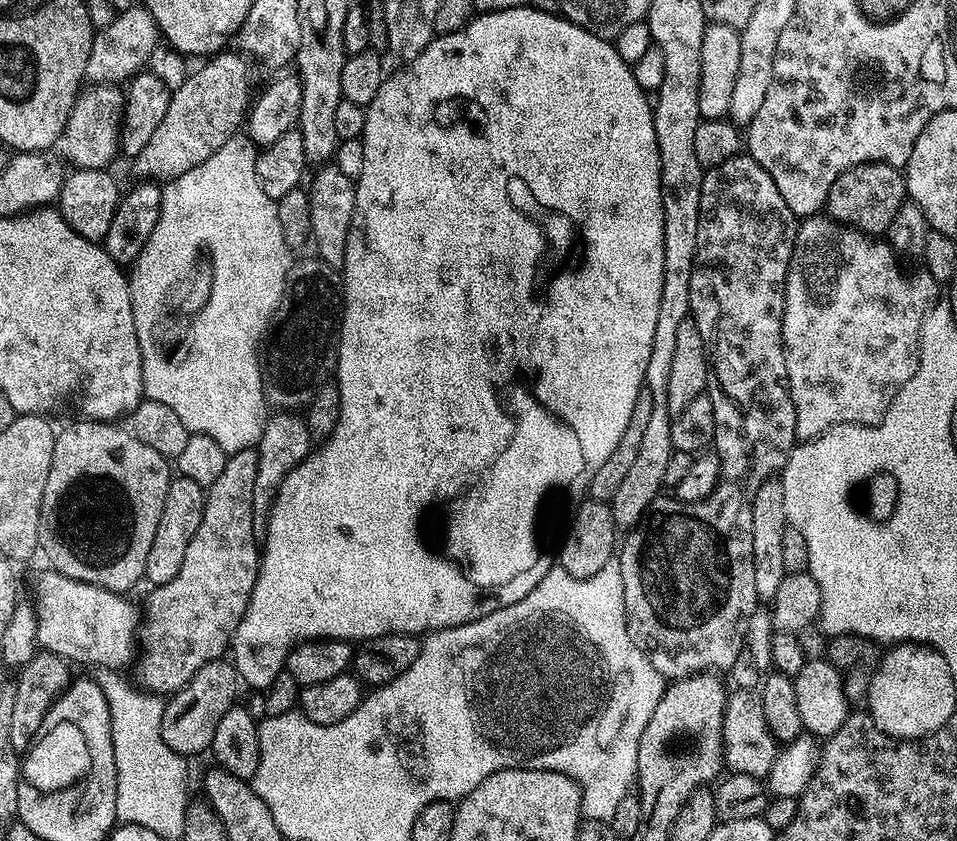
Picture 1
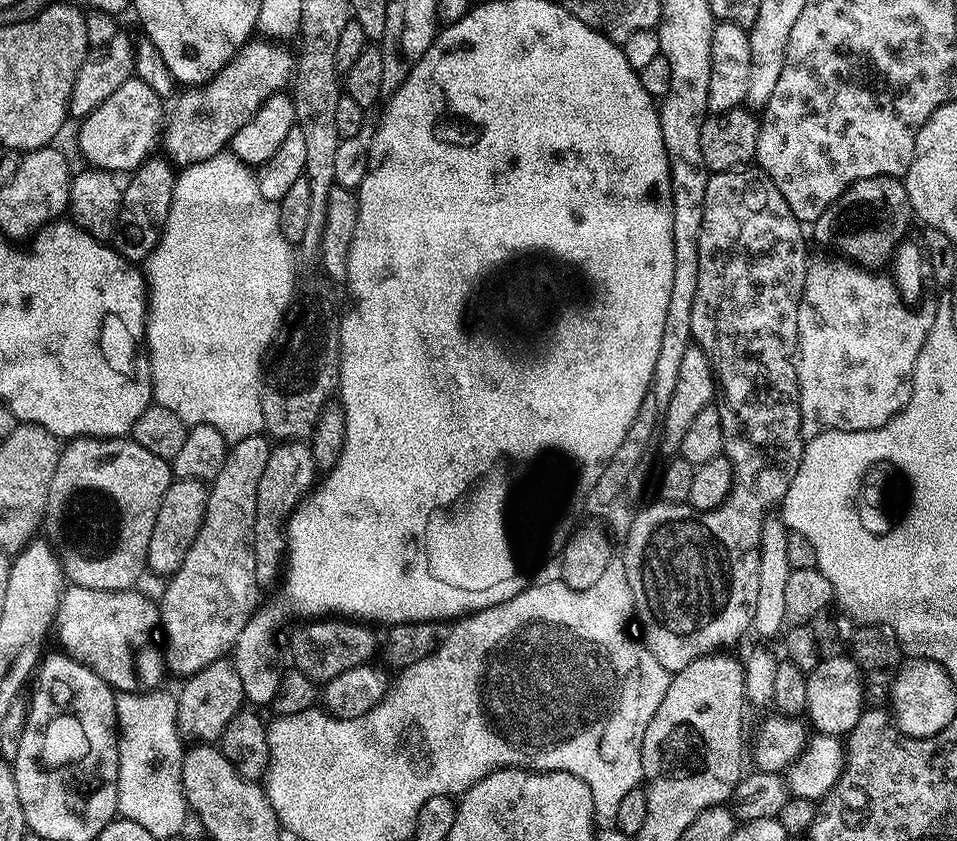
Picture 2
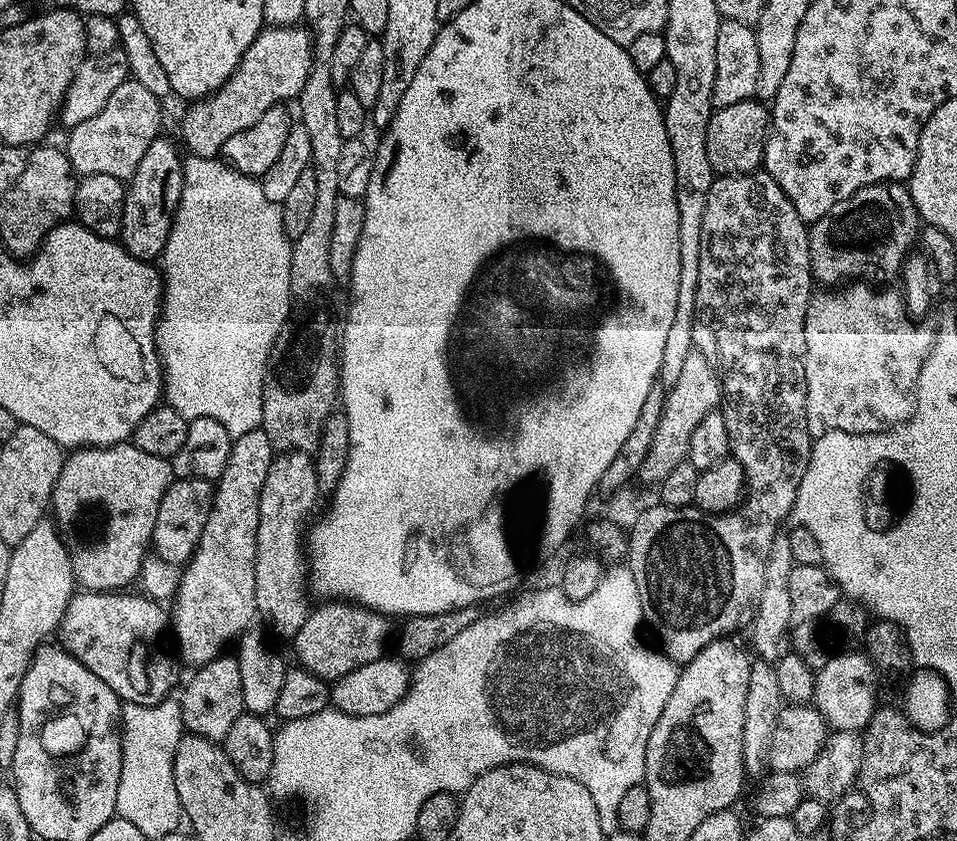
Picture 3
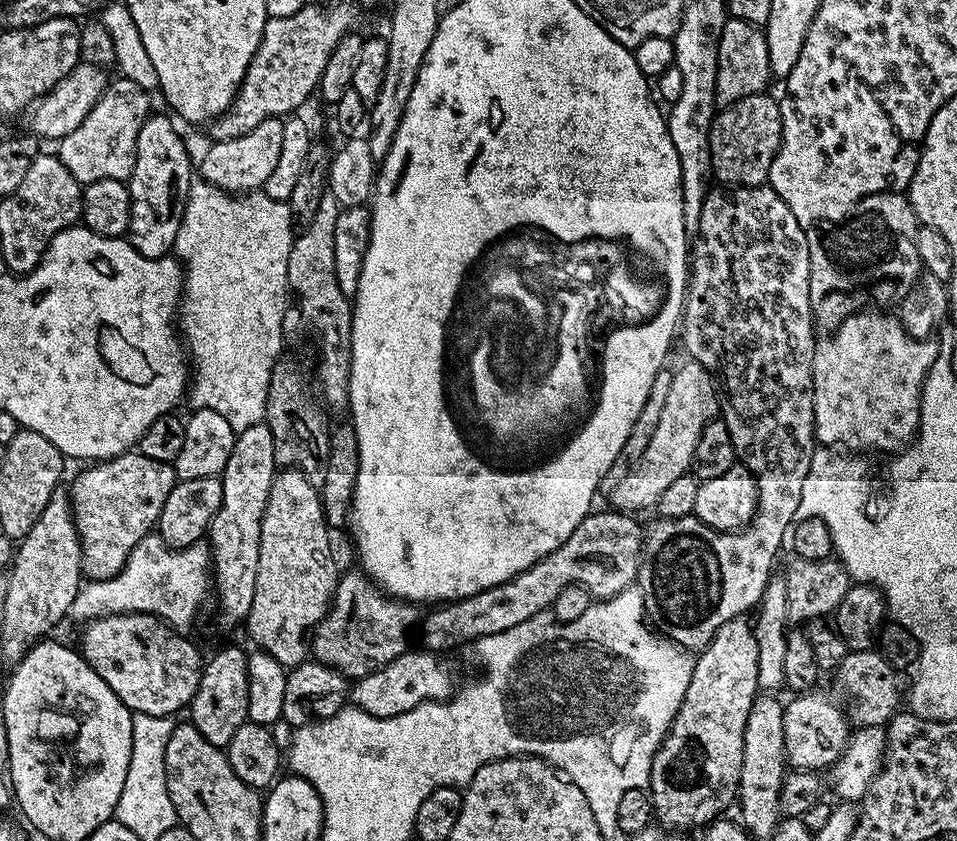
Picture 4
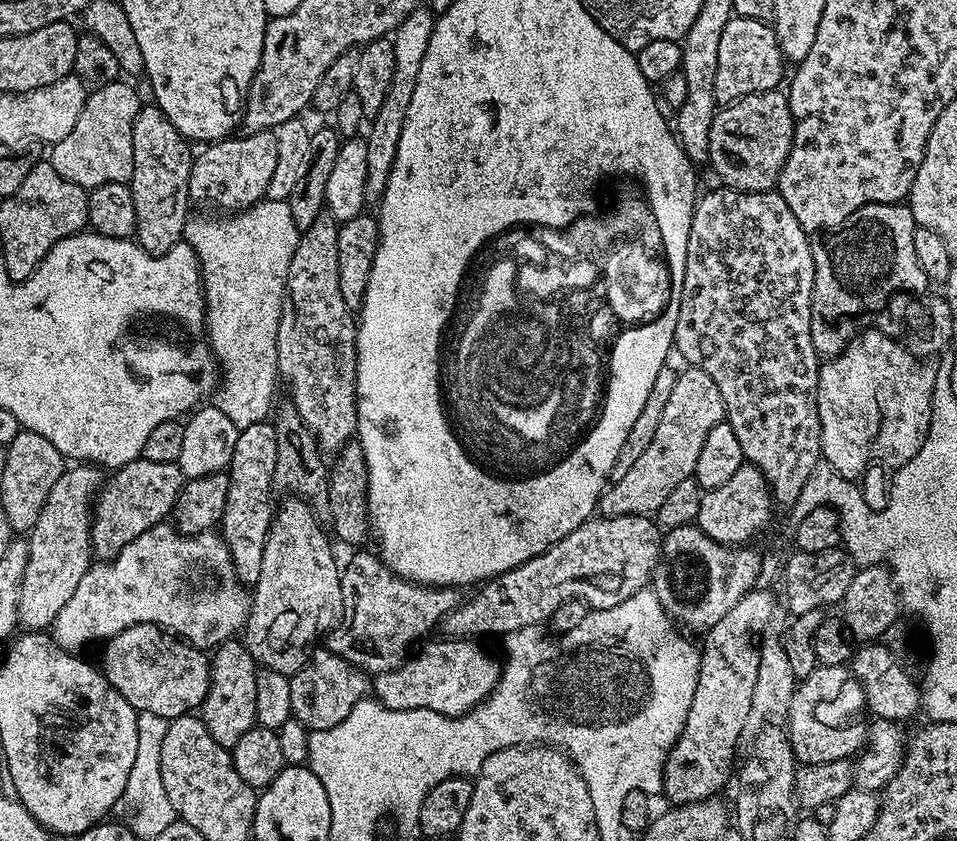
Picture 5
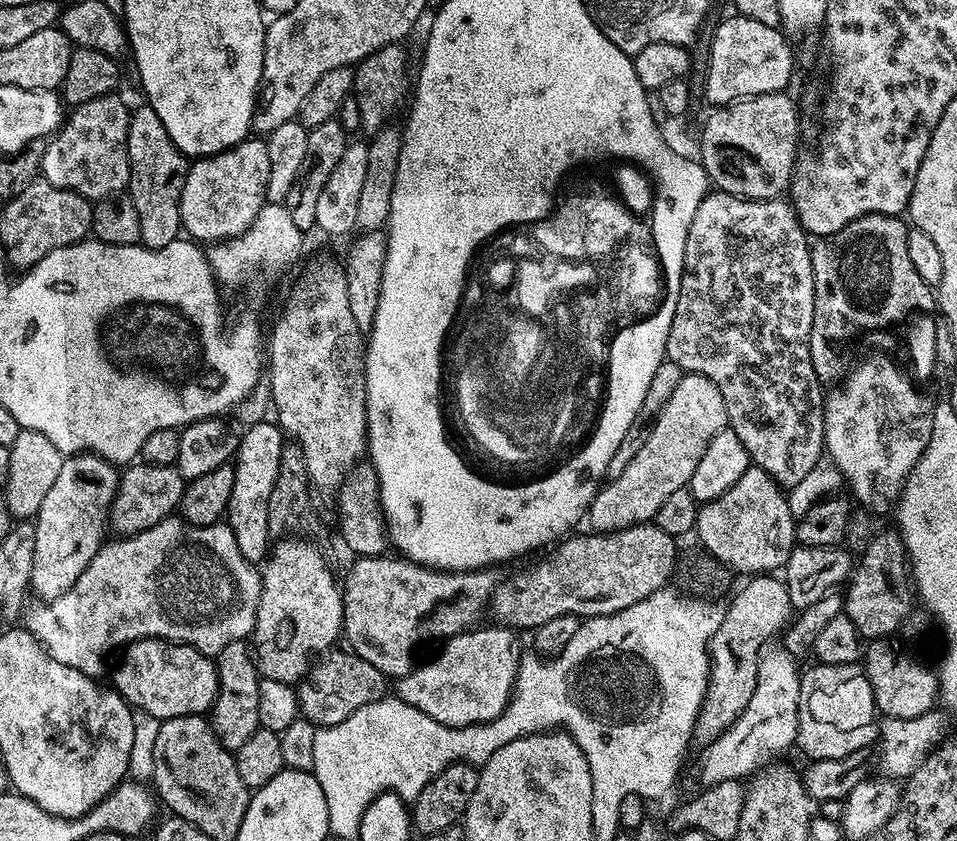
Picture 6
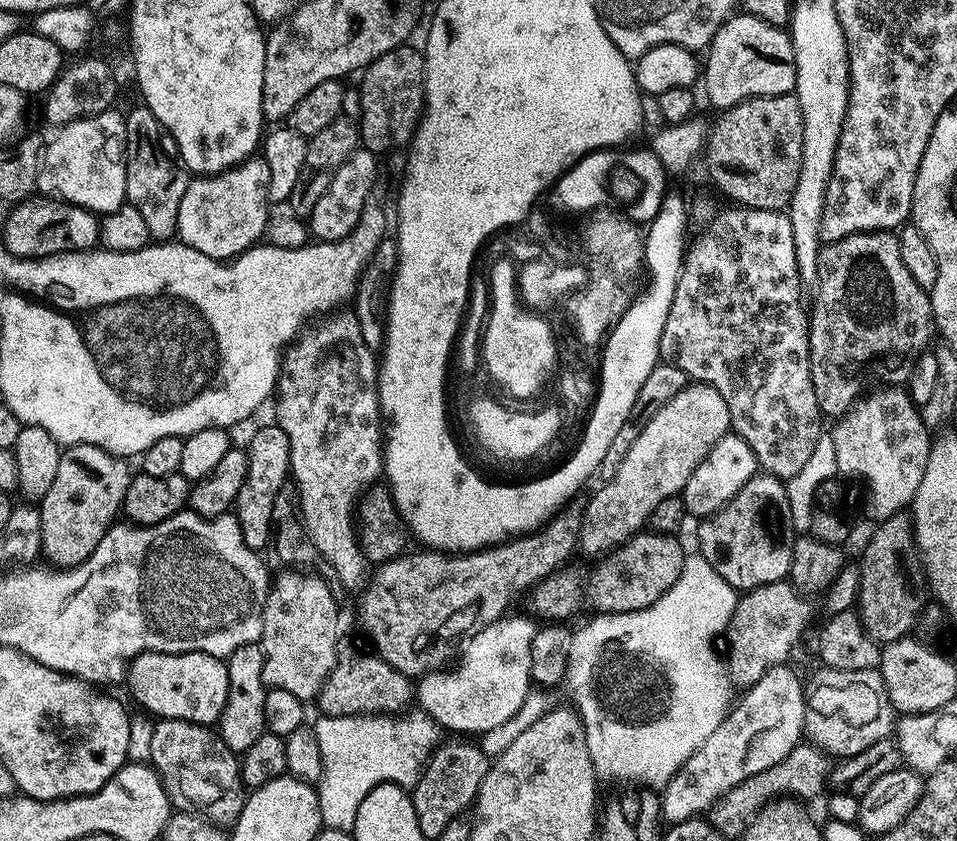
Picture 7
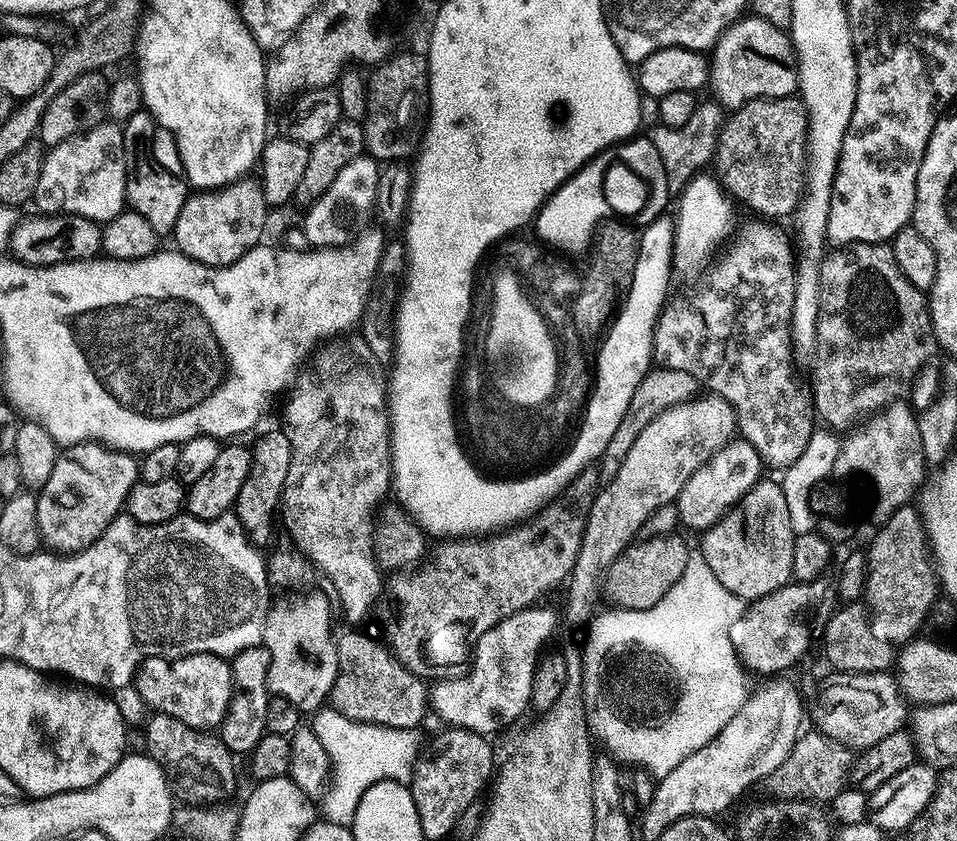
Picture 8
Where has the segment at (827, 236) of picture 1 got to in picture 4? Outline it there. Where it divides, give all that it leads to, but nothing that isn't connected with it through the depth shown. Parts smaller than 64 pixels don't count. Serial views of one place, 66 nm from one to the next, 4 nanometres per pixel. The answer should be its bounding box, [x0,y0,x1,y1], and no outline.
[812,310,940,454]

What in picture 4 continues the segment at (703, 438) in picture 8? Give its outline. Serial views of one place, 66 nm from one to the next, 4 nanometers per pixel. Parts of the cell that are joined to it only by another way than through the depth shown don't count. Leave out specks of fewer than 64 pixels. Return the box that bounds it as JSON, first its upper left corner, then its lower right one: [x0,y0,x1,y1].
[610,362,722,514]

